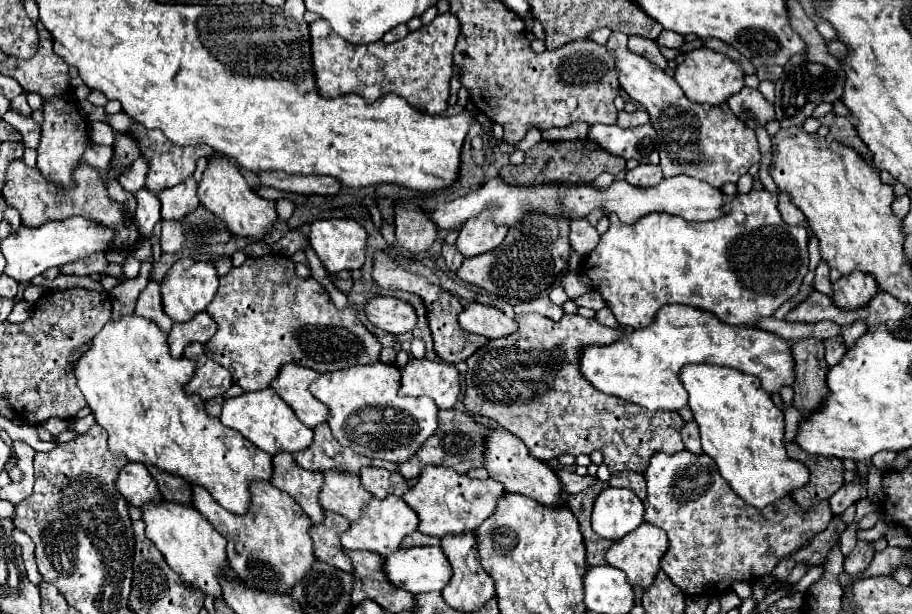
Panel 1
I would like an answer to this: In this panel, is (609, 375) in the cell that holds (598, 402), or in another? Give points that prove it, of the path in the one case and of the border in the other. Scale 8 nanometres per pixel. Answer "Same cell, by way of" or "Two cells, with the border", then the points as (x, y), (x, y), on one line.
Two cells, with the border (581, 372), (598, 391), (608, 395), (615, 395), (620, 397), (620, 399), (624, 399), (624, 401), (629, 401)

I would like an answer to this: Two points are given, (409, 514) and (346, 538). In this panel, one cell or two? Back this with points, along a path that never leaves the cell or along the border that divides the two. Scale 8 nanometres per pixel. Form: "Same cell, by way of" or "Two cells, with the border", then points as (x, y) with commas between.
Same cell, by way of (383, 528), (382, 538), (373, 544)

